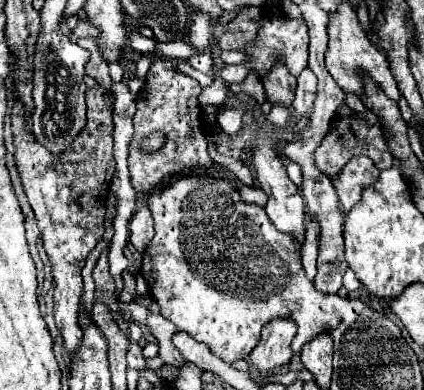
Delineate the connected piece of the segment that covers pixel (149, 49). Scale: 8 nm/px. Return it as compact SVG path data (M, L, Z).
M131 33L129 35L129 43L131 43L131 47L135 51L139 51L143 55L155 55L155 51L157 51L157 41L155 39L147 39L147 37L139 35L139 33Z

